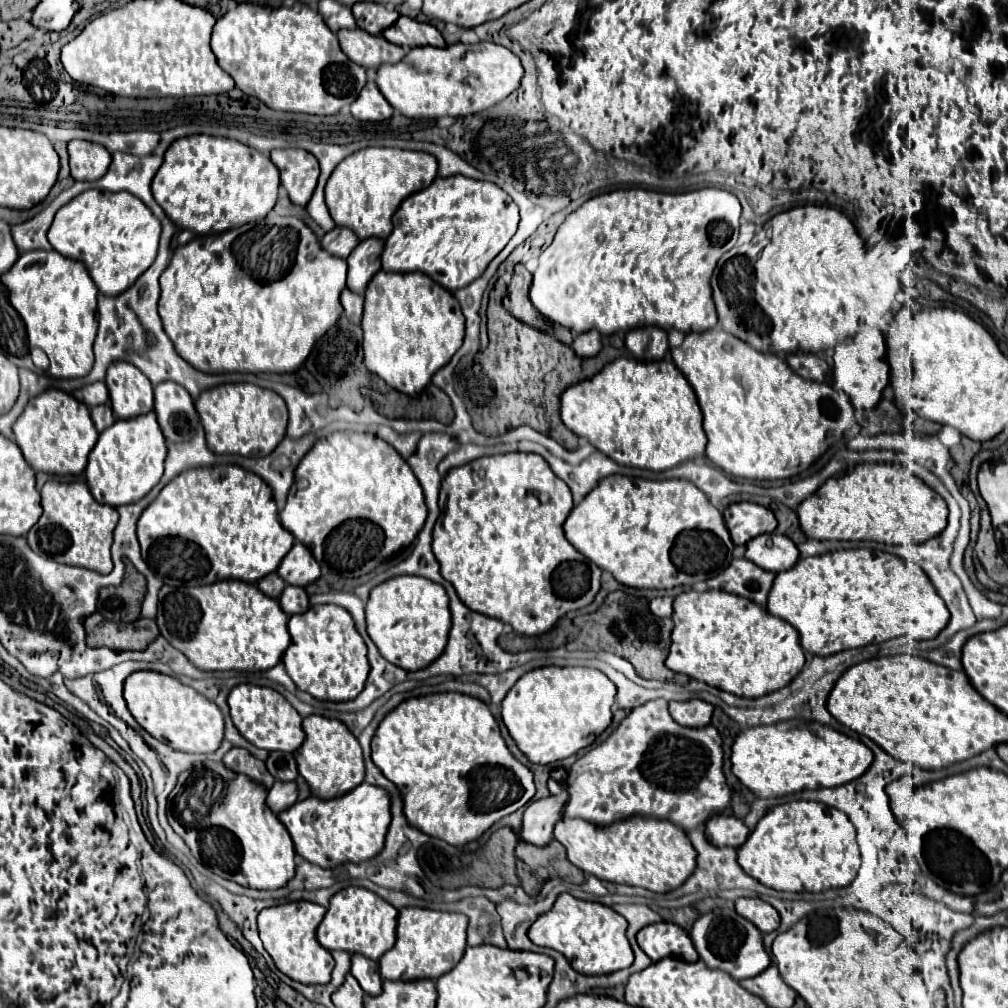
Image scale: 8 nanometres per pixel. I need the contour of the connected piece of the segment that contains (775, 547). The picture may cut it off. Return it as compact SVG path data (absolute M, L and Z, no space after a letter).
M778 532L760 534L746 544L746 558L756 562L756 566L764 566L764 570L780 572L794 566L800 558L794 542Z

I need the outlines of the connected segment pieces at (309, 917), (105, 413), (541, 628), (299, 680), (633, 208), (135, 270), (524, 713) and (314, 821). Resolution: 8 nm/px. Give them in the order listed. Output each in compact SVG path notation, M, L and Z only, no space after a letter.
M306 900L264 908L258 914L258 930L266 952L272 956L280 972L284 972L292 980L298 980L300 984L326 984L334 970L332 954L316 940L316 928L322 922L324 914L326 908Z
M110 404L94 406L94 408L90 408L90 414L92 414L94 426L96 426L98 432L106 430L108 426L112 426L112 422L116 422L116 414L114 414L114 410L110 408Z
M536 454L484 456L450 470L440 488L440 518L434 526L432 542L442 576L452 582L460 600L470 610L498 618L518 634L538 636L552 630L562 616L588 606L600 590L602 570L576 552L564 536L562 524L572 508L572 492L548 470L544 458Z
M334 604L310 606L304 614L294 614L288 622L292 644L284 654L288 676L302 690L318 700L346 702L364 690L370 672L366 644L354 628L352 616Z
M628 188L628 190L614 190L608 194L594 196L564 220L564 224L558 228L552 244L542 252L540 264L534 272L534 280L530 286L530 300L542 316L546 316L548 320L552 320L556 324L566 326L572 334L580 334L586 330L598 330L600 334L614 334L616 330L628 330L628 328L636 328L636 326L660 326L662 330L680 330L684 334L710 330L718 324L716 308L712 302L710 276L712 276L720 256L728 248L736 246L736 242L738 242L740 212L742 212L742 206L740 206L738 198L732 192L720 190L720 188L702 188L702 190L694 190L694 192L684 192L684 194L664 194L664 192L644 190L644 188Z
M86 190L62 206L48 230L52 248L66 258L82 260L98 290L106 296L126 292L156 260L160 222L130 192Z
M544 666L524 674L502 700L502 720L516 746L534 764L550 764L590 746L612 720L616 686L596 668Z
M364 782L356 790L332 800L310 796L284 810L284 814L278 818L288 828L296 852L304 860L324 868L334 868L342 862L364 862L374 858L384 848L384 838L392 822L390 796L384 792L384 788Z

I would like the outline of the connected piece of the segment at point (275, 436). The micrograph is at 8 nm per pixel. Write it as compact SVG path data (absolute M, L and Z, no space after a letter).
M222 384L208 388L196 402L202 426L206 430L208 448L214 454L240 454L248 458L268 456L286 436L288 410L284 400L254 384Z

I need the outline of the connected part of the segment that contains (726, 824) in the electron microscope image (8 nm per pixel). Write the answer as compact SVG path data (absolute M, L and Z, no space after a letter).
M718 814L706 822L704 834L714 846L740 848L748 838L748 828L732 814Z

